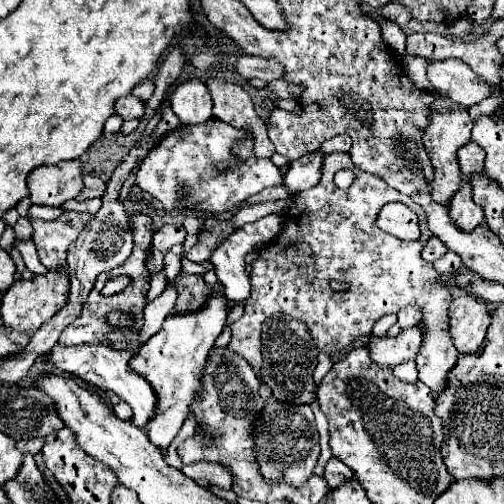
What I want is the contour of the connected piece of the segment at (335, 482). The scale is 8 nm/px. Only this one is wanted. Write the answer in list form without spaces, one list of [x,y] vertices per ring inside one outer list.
[[[332,456],[332,458],[328,460],[326,470],[324,470],[324,478],[326,478],[326,482],[328,482],[330,488],[340,486],[344,480],[350,480],[352,476],[354,476],[352,470],[350,470],[346,464],[342,464],[338,458]]]

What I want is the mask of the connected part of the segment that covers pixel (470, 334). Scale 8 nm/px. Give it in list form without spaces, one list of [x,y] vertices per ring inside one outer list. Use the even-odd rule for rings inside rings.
[[[470,294],[454,298],[450,304],[450,334],[460,354],[480,350],[490,320],[488,302],[478,302]]]

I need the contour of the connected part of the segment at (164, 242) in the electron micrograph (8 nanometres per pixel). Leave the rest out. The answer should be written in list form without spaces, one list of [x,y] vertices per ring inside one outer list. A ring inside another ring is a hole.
[[[165,224],[154,233],[154,244],[152,246],[158,248],[158,250],[170,250],[174,244],[182,244],[184,242],[184,234],[186,234],[184,228],[176,228],[172,224]]]

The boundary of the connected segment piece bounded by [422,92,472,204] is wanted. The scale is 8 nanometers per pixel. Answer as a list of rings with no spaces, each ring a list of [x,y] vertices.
[[[434,92],[434,106],[430,110],[430,122],[424,132],[422,142],[430,154],[434,170],[436,170],[436,178],[432,182],[432,198],[440,204],[450,204],[452,194],[458,190],[460,182],[464,180],[464,176],[460,174],[456,152],[470,140],[470,130],[472,130],[472,118],[468,114],[468,108],[458,106],[456,102],[450,102],[450,98],[446,98],[446,94]]]

